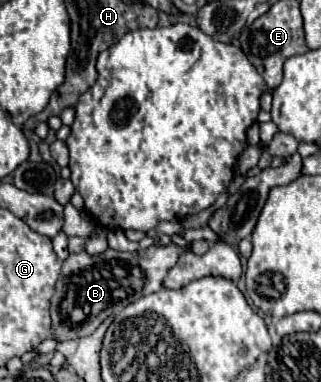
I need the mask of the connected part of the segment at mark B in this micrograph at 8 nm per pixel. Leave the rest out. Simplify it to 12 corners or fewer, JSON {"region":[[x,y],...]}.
{"region":[[184,249],[70,253],[50,339],[92,335],[114,307],[158,291]]}

